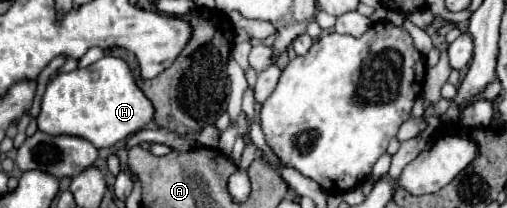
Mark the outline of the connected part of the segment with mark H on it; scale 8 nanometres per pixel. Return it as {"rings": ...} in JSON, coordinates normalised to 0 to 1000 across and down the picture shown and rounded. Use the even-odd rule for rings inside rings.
{"rings":[[[209,264],[178,322],[154,322],[138,351],[110,351],[91,409],[71,591],[83,639],[162,659],[197,716],[221,707],[268,639],[300,582],[300,553],[304,514],[296,514],[296,486],[280,457],[280,438],[272,438],[252,313],[233,274]]]}

